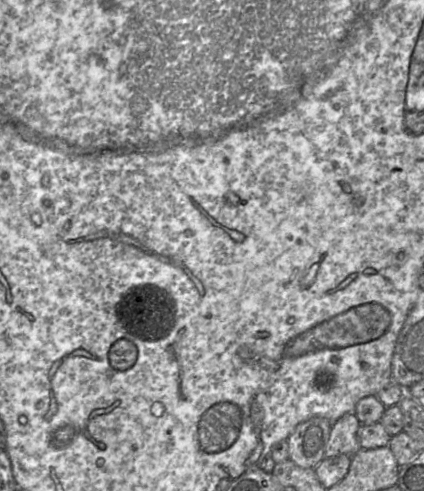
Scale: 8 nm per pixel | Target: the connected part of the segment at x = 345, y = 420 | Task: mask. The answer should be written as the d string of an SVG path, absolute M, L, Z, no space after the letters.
M349 413L333 423L329 440L325 449L325 457L338 455L353 456L361 447L358 439L358 430L361 426L354 413Z

